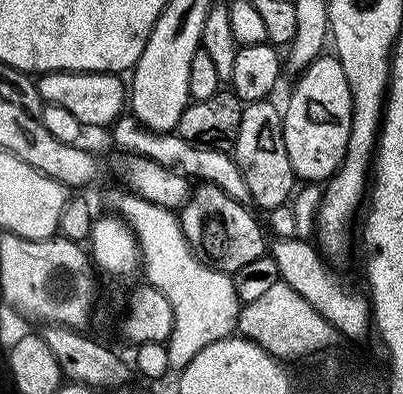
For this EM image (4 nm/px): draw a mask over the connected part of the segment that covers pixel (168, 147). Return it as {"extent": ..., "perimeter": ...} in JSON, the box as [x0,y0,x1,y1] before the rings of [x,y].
{"extent":[111,114,250,204],"perimeter":[[[122,114],[111,127],[111,132],[115,144],[124,149],[122,151],[125,153],[148,157],[164,167],[183,174],[189,179],[218,185],[224,193],[240,203],[246,204],[250,202],[246,180],[242,178],[235,159],[229,153],[214,151],[213,148],[199,148],[186,142],[174,132],[152,132],[144,124],[138,123],[136,117],[131,114]]]}

